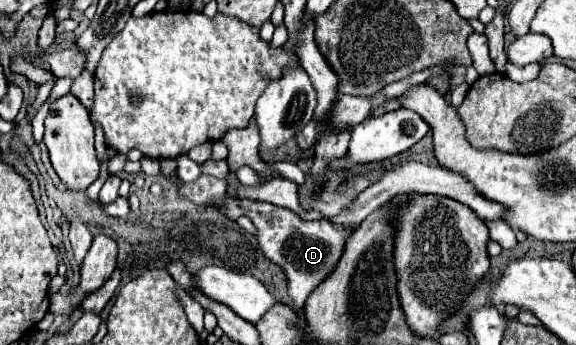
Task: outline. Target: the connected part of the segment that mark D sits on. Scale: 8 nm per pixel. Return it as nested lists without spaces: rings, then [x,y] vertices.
[[[203,175],[195,183],[187,183],[183,189],[179,189],[179,195],[187,197],[189,201],[197,205],[223,205],[223,211],[229,219],[233,219],[233,213],[245,213],[255,229],[257,229],[257,241],[263,251],[263,255],[281,267],[281,271],[287,277],[287,293],[293,301],[293,309],[299,311],[307,297],[311,295],[311,289],[315,285],[321,285],[339,263],[339,255],[343,255],[343,243],[347,243],[347,237],[355,229],[339,229],[337,225],[331,225],[331,221],[305,221],[297,213],[285,207],[277,207],[271,203],[251,201],[251,199],[233,199],[227,193],[227,183],[223,179]]]

